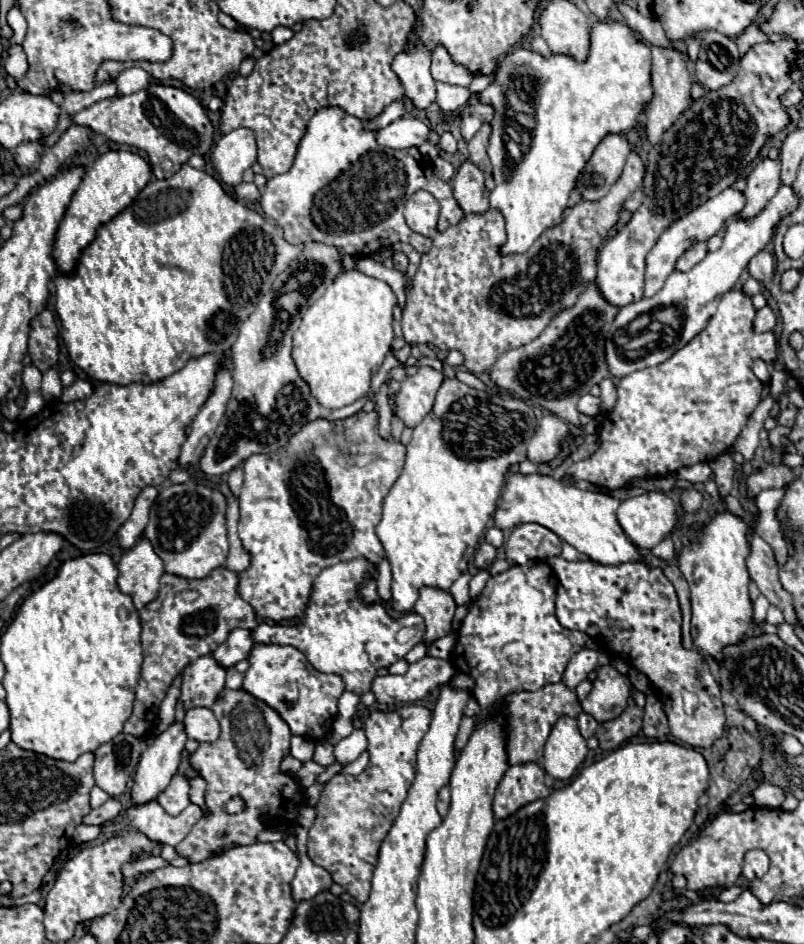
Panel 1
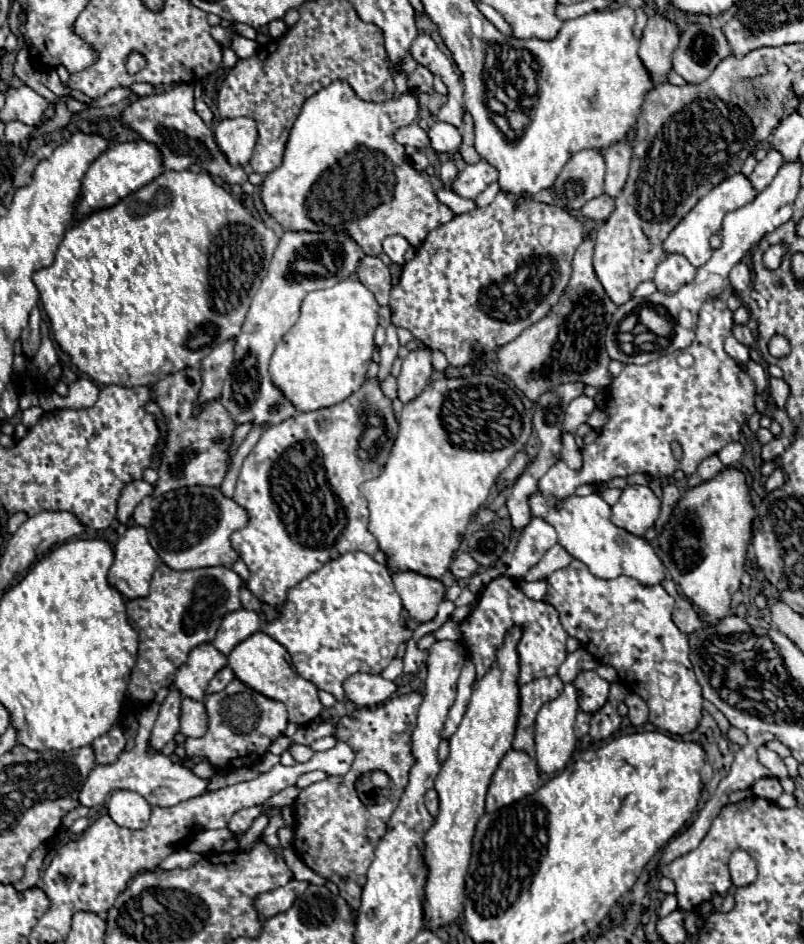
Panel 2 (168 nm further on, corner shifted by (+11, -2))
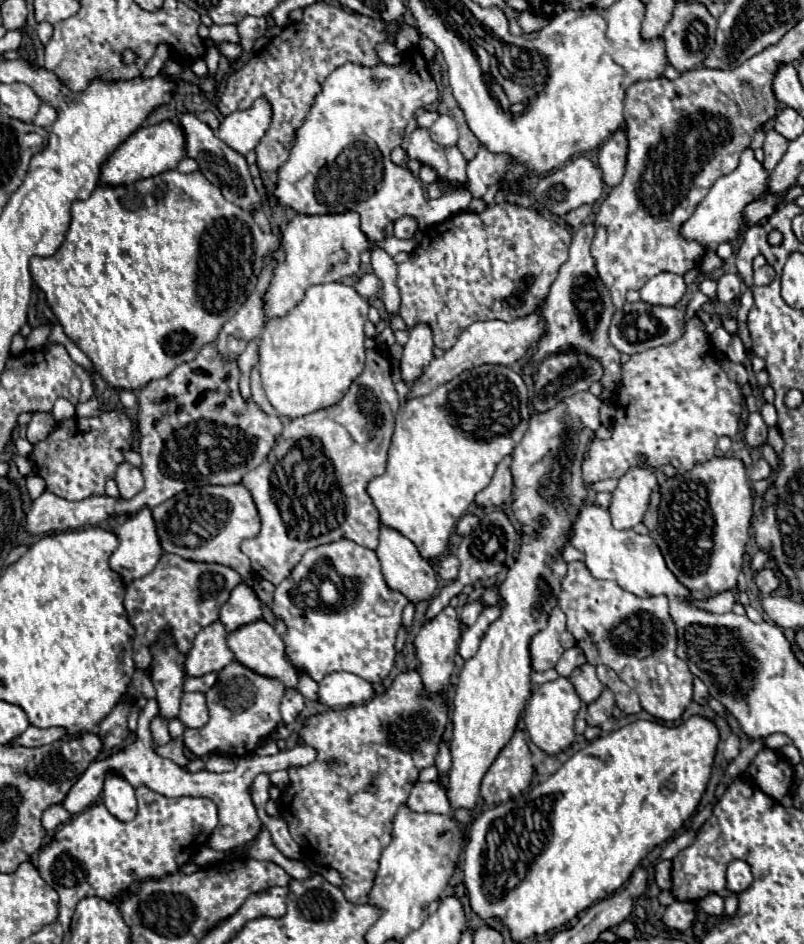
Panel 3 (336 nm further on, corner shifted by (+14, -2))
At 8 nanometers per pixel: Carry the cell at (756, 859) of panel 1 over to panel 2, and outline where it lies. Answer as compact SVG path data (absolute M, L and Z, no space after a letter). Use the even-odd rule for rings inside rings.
M735 851L729 859L729 871L731 871L731 881L735 887L749 885L757 879L757 867L755 861L749 853L745 851Z

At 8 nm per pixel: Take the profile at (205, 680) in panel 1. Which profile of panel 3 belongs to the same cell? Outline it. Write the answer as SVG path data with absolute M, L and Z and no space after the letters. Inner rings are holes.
M220 621L204 627L186 655L184 671L188 677L206 675L212 671L222 671L234 661L232 651L226 645L226 631Z

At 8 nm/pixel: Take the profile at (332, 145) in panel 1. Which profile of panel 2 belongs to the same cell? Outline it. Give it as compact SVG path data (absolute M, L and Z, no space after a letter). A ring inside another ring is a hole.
M343 79L323 87L305 101L293 123L283 163L263 181L261 201L267 213L289 231L345 231L353 235L367 255L379 255L383 239L399 233L405 235L413 247L421 247L427 233L445 225L455 213L439 203L429 179L413 169L403 145L395 141L395 131L411 125L417 113L419 103L413 93L403 93L383 103L367 103L359 99L353 87Z

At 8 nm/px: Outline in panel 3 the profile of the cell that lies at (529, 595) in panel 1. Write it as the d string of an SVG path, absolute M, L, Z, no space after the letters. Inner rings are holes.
M554 607L548 619L548 625L544 627L544 631L536 633L530 643L530 657L532 657L534 671L548 671L556 667L558 659L564 653L558 641L564 629L566 629L566 615L560 607Z

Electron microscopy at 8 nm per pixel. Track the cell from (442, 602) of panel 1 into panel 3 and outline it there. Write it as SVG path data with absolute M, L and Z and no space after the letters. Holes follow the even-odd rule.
M380 529L380 545L376 549L376 555L380 559L382 565L382 573L384 579L388 583L390 589L402 593L410 603L420 603L420 601L428 601L434 597L436 589L438 589L438 581L436 581L436 573L432 569L432 565L420 557L416 545L412 541L408 541L406 537L402 537L398 531Z

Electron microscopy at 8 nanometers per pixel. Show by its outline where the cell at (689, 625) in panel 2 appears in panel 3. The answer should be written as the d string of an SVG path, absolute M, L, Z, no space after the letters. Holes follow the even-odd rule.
M724 591L724 593L720 593L720 595L716 595L716 597L708 599L708 601L696 601L694 605L698 609L710 611L710 613L728 613L728 611L732 611L734 603L736 603L734 593L732 591Z

